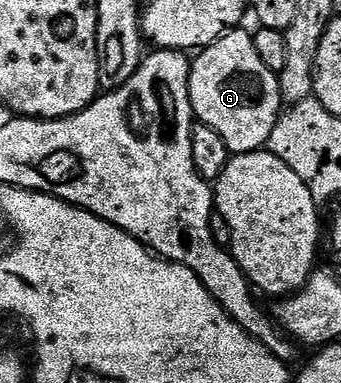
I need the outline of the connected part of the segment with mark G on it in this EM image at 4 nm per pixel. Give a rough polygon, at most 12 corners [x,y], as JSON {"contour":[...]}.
{"contour":[[233,28],[192,60],[193,117],[259,152],[280,78]]}

